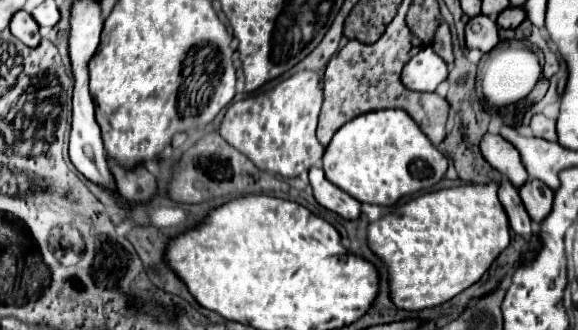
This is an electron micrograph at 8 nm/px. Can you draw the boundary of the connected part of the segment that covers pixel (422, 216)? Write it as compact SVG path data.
M498 183L424 193L382 219L368 223L368 247L388 269L390 299L398 309L420 311L438 307L480 281L510 243L508 217L496 191Z

